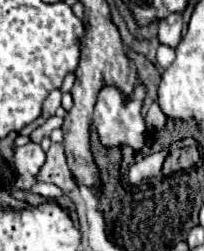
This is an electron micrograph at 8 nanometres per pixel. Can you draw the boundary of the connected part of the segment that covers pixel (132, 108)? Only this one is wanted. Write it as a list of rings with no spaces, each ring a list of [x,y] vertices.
[[[141,85],[135,87],[127,103],[115,87],[101,89],[93,113],[93,125],[105,147],[127,143],[139,151],[145,145],[145,119],[141,117],[143,97],[145,89]]]

